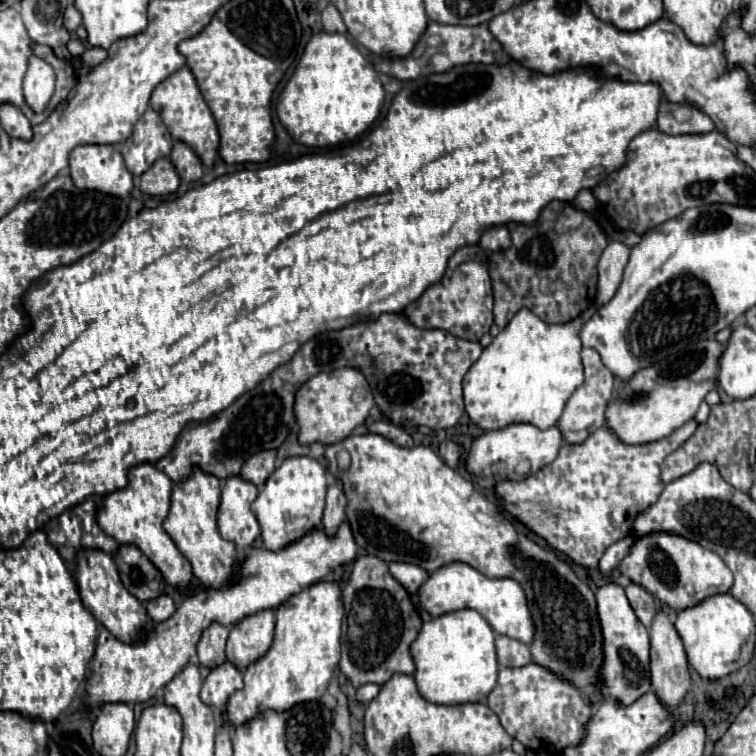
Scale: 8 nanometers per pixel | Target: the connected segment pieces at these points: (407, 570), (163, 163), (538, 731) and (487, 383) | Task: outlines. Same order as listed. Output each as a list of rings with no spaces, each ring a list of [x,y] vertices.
[[[391,563],[389,565],[391,575],[413,595],[419,591],[419,587],[429,579],[429,573],[421,567],[415,567],[411,563]]]
[[[169,159],[155,161],[143,175],[139,189],[147,195],[171,195],[179,187],[179,175]]]
[[[529,663],[519,669],[501,669],[495,689],[489,693],[489,707],[499,717],[503,729],[517,741],[521,741],[525,747],[555,747],[557,751],[565,747],[575,747],[583,741],[585,725],[589,723],[593,715],[593,703],[587,701],[585,693],[575,687],[571,681],[559,677],[551,669],[545,669],[537,663]]]
[[[597,305],[590,306],[571,323],[551,325],[543,323],[537,315],[523,309],[519,311],[509,325],[483,349],[481,357],[471,365],[463,379],[463,397],[465,397],[465,411],[469,419],[485,429],[503,429],[511,423],[531,423],[539,429],[553,427],[573,391],[583,383],[583,365],[581,365],[581,343],[579,343],[579,327],[588,321],[598,310]]]

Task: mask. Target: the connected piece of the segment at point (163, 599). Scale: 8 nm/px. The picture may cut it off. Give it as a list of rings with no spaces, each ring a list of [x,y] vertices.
[[[159,595],[159,599],[145,603],[145,609],[153,623],[161,623],[161,621],[167,621],[175,613],[175,603],[169,595]]]

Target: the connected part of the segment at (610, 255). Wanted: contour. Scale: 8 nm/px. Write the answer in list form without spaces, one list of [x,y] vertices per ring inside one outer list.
[[[611,241],[599,259],[599,285],[597,285],[597,303],[605,305],[615,295],[623,269],[629,261],[631,249],[619,241]]]

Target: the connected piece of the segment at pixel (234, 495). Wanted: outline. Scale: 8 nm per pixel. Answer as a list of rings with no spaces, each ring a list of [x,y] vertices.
[[[239,475],[227,479],[223,493],[221,493],[221,505],[219,505],[219,533],[223,539],[233,541],[241,551],[251,547],[255,537],[261,533],[257,517],[251,511],[251,503],[257,497],[257,487]]]

